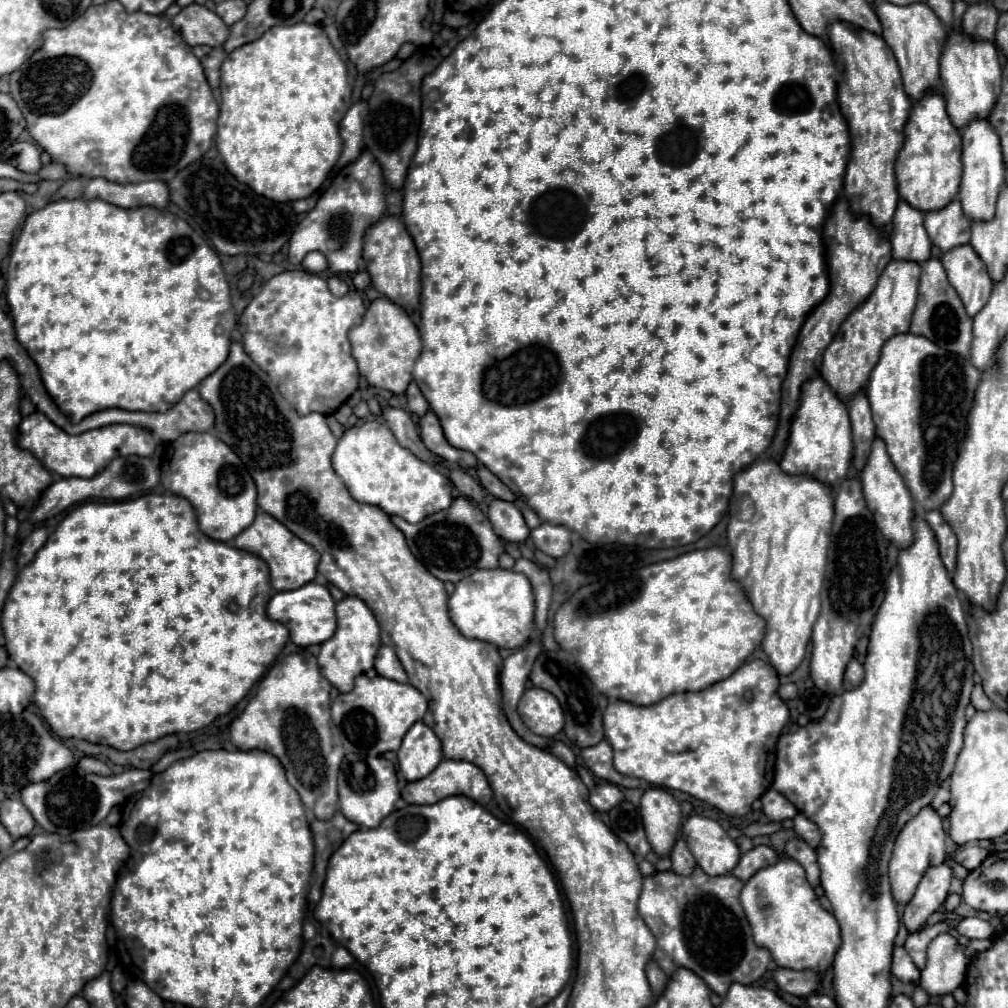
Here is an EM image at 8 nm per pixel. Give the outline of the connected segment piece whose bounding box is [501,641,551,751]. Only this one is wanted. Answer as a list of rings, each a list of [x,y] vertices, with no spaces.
[[[531,641],[527,643],[523,649],[519,649],[517,653],[509,655],[505,661],[503,661],[503,669],[501,669],[501,687],[503,687],[503,709],[505,709],[505,715],[511,723],[511,727],[515,729],[515,733],[539,747],[539,749],[545,749],[549,751],[551,747],[551,739],[547,737],[539,737],[535,733],[531,733],[525,723],[521,721],[521,717],[517,715],[517,701],[519,697],[523,695],[525,691],[525,683],[527,683],[527,677],[531,673],[531,667],[537,659],[537,655],[541,653],[541,645],[537,641]]]

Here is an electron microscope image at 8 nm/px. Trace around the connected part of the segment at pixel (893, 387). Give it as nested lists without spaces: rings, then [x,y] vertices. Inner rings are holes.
[[[897,333],[889,337],[881,349],[881,359],[869,375],[867,397],[877,425],[877,437],[887,445],[887,453],[905,479],[915,503],[923,511],[939,509],[953,491],[951,471],[957,459],[957,449],[967,433],[967,413],[973,405],[973,395],[979,385],[981,371],[967,359],[937,347],[933,341],[913,333]]]

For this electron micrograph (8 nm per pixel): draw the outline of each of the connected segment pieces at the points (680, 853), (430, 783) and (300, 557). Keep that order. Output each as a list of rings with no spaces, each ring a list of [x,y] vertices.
[[[679,839],[679,841],[675,843],[673,853],[671,853],[669,857],[671,857],[671,863],[673,863],[673,867],[671,867],[673,873],[689,875],[689,873],[695,869],[695,865],[697,865],[697,863],[695,863],[695,857],[689,853],[687,843],[685,843],[683,839]]]
[[[443,759],[437,769],[427,775],[425,779],[419,779],[419,781],[411,781],[405,785],[405,789],[401,791],[401,797],[407,801],[407,803],[413,803],[413,805],[427,805],[427,803],[437,803],[445,797],[451,797],[451,795],[465,795],[481,805],[487,805],[491,799],[493,799],[493,791],[489,787],[489,781],[485,779],[485,773],[481,773],[481,769],[473,763],[467,763],[467,761],[453,761],[453,759]]]
[[[259,511],[259,515],[255,517],[253,525],[249,525],[249,529],[241,531],[235,537],[235,547],[245,549],[261,559],[267,561],[269,571],[271,571],[271,585],[277,591],[289,591],[289,589],[299,589],[301,585],[309,583],[315,579],[317,575],[317,563],[319,563],[319,553],[307,545],[305,541],[301,541],[297,535],[293,535],[289,529],[285,529],[285,525],[281,525],[275,517]]]

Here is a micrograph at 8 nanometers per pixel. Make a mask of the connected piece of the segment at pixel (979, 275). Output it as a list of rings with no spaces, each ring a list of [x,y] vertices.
[[[959,245],[943,255],[943,265],[949,283],[955,287],[967,309],[967,315],[975,317],[987,303],[993,287],[985,263],[977,257],[971,245]]]

